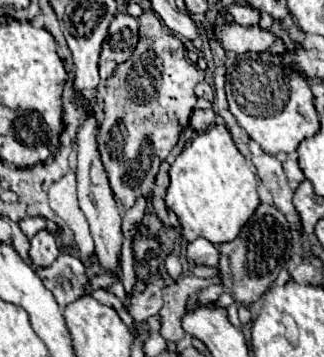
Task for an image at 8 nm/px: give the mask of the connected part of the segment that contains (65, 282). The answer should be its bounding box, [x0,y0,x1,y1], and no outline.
[36,253,122,309]

